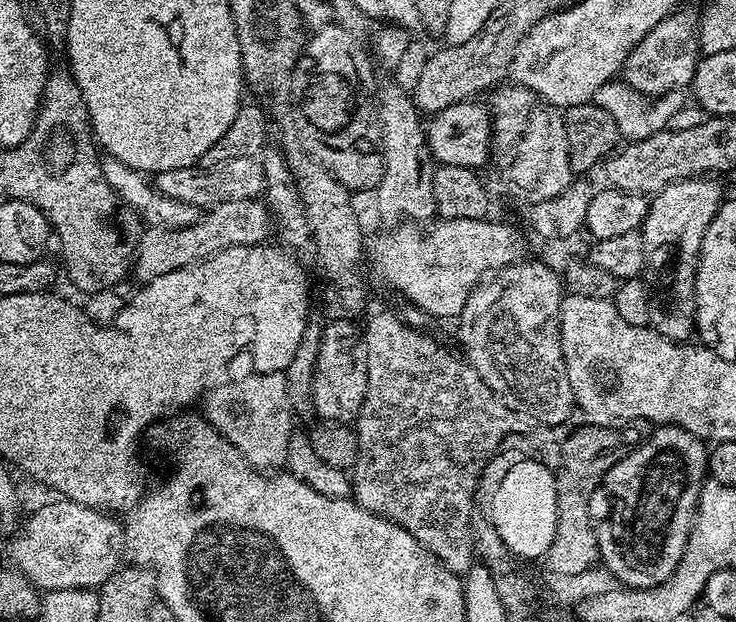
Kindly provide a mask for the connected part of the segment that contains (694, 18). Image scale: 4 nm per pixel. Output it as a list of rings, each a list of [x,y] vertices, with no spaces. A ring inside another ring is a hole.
[[[677,10],[667,16],[658,26],[654,26],[650,35],[628,55],[623,79],[635,92],[649,98],[659,98],[679,93],[696,79],[696,66],[702,59],[700,50],[700,21],[697,13]]]

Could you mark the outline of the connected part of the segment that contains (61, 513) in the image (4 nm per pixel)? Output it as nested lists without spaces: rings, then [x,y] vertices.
[[[52,498],[49,504],[44,504],[24,524],[24,529],[17,534],[9,546],[12,555],[11,563],[16,571],[22,572],[30,583],[44,592],[66,590],[67,588],[99,589],[112,574],[121,567],[124,551],[125,525],[115,520],[115,515],[98,508],[87,508],[73,500]]]

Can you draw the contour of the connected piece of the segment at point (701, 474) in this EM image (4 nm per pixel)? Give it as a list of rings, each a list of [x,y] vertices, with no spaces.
[[[666,424],[655,429],[656,433],[641,448],[625,454],[606,473],[602,481],[612,495],[612,513],[608,520],[599,521],[596,537],[600,543],[600,560],[608,567],[617,585],[624,588],[648,588],[666,582],[681,562],[690,538],[692,523],[696,520],[696,507],[700,491],[708,476],[708,448],[690,430],[677,424]]]

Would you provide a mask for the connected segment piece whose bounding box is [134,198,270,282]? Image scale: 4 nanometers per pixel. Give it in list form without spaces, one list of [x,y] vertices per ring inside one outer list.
[[[250,199],[238,202],[222,202],[221,205],[207,209],[190,226],[185,228],[154,228],[145,227],[140,233],[140,242],[136,246],[136,255],[134,257],[134,276],[140,279],[140,282],[147,282],[154,278],[162,278],[162,274],[170,274],[179,268],[185,268],[191,264],[198,264],[208,257],[218,254],[227,248],[234,246],[246,246],[251,248],[254,244],[264,244],[267,241],[268,228],[270,232],[270,213],[268,205],[263,199]]]

